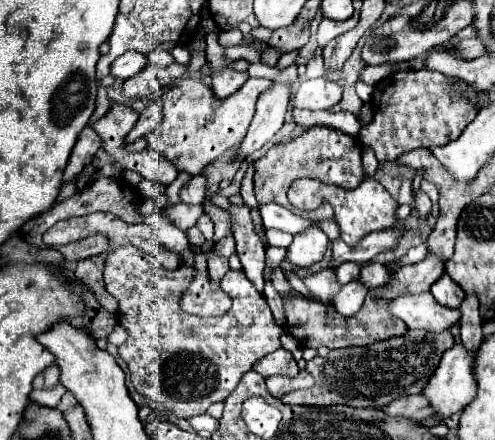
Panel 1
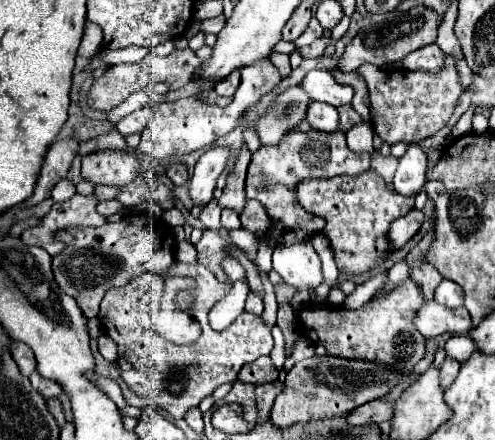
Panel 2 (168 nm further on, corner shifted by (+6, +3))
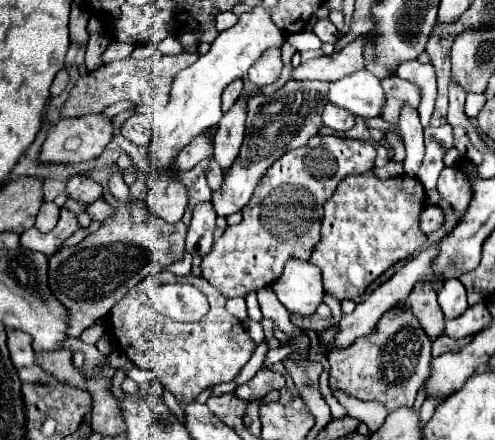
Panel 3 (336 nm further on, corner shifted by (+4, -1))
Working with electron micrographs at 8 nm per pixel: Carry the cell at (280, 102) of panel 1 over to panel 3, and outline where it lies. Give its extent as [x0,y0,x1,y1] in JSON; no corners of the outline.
[186,202,216,254]

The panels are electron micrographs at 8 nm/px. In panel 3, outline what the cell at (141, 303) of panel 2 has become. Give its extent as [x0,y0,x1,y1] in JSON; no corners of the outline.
[108,270,256,404]

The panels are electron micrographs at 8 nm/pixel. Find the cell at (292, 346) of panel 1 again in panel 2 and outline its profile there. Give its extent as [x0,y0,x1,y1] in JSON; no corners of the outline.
[270,326,286,370]

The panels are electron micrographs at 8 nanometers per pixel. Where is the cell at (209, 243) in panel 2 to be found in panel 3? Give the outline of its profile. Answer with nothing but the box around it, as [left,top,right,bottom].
[200,134,376,298]

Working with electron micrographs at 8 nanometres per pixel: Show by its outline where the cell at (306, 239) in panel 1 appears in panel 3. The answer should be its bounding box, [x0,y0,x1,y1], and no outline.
[272,260,324,316]

